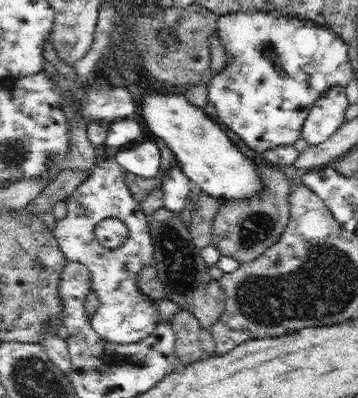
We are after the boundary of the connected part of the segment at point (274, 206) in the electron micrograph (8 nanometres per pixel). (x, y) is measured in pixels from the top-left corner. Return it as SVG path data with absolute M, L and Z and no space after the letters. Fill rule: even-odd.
M259 158L254 166L265 182L264 194L246 200L224 200L215 216L211 245L218 249L222 256L234 258L240 264L254 261L266 252L274 242L278 242L290 222L290 193L292 182L279 170L270 168L266 161Z

